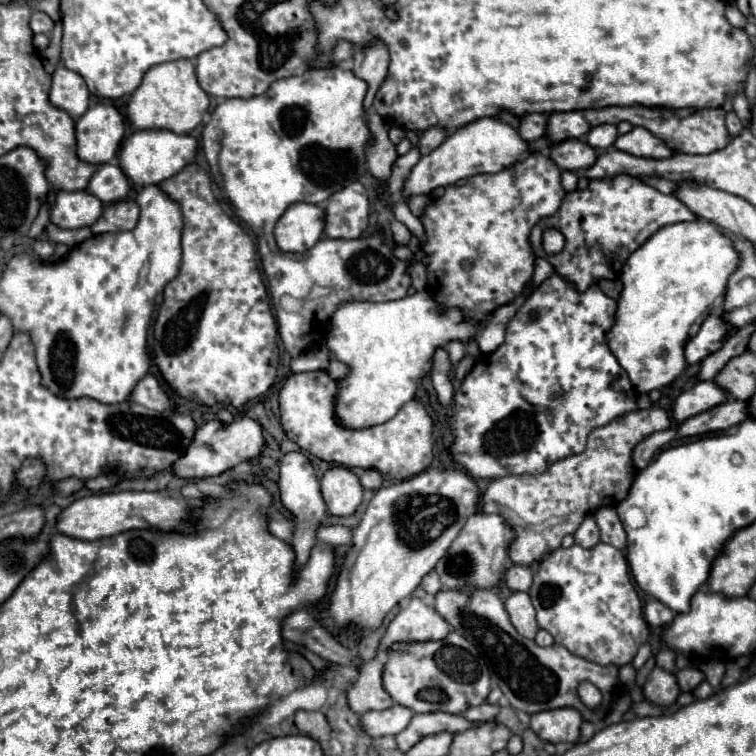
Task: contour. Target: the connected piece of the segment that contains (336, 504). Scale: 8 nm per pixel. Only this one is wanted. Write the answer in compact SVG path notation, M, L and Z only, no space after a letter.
M334 466L326 470L320 486L328 512L334 516L350 516L362 502L364 488L358 476L344 466Z

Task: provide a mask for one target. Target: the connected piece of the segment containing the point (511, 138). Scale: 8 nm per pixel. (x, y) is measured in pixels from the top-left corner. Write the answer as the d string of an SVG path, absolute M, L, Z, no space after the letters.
M480 118L458 130L454 130L436 150L422 156L414 166L410 178L404 184L404 196L428 194L438 186L456 184L462 178L470 178L482 172L500 172L516 164L524 152L528 152L530 144L518 136L518 130L504 124L498 118Z

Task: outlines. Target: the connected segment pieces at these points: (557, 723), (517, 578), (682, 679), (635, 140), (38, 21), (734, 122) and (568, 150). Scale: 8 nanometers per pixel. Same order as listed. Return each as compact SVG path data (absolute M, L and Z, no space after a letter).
M574 708L538 712L530 720L530 728L536 732L536 736L550 744L558 744L558 742L576 744L580 740L580 724L582 724L582 716L578 716Z
M514 564L508 572L506 572L506 586L510 588L510 590L516 590L516 592L526 592L528 588L530 588L530 584L532 584L532 576L534 576L534 572L532 572L532 568L530 566L518 566L518 564Z
M684 668L684 670L678 670L676 678L682 692L692 692L704 680L704 674L698 668Z
M632 128L628 134L618 136L618 140L614 142L614 146L618 150L624 150L632 156L642 156L642 158L670 158L674 154L672 148L666 146L664 140L660 140L658 136L654 136L650 130L646 128Z
M34 12L32 14L32 20L30 20L30 26L32 30L38 34L50 34L52 28L54 28L54 22L50 20L50 16L46 16L44 12Z
M728 112L728 114L726 114L726 130L728 130L730 138L736 138L736 136L740 136L740 132L744 130L742 122L738 120L738 116L736 116L734 112Z
M564 140L564 142L550 148L550 158L558 164L560 170L578 172L578 170L588 170L596 162L598 154L586 142Z

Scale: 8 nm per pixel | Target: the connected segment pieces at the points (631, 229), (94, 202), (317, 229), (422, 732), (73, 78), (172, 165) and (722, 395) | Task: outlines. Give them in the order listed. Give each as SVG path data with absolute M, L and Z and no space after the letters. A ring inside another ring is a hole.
M618 174L610 180L590 180L590 186L586 190L568 192L562 202L562 208L554 216L540 220L532 228L530 242L536 256L546 258L556 268L556 274L564 276L580 292L584 292L590 284L598 282L600 278L616 280L628 256L662 226L686 220L688 222L696 220L696 216L676 196L662 194L656 188L642 184L640 180L628 174ZM546 228L556 228L562 232L566 240L562 252L558 254L544 252L542 234ZM622 248L624 248L624 262L622 262Z
M88 190L60 192L50 212L50 220L60 228L82 228L92 226L100 218L104 204Z
M298 202L288 206L274 226L274 238L282 252L304 252L312 248L322 236L324 208L316 204Z
M428 712L428 714L416 714L408 728L396 736L398 748L402 752L408 752L416 742L420 742L424 736L438 734L438 732L464 732L468 728L476 728L478 722L468 722L460 714L448 714L448 712Z
M62 64L52 72L50 102L56 108L66 110L72 118L80 118L88 110L90 92L82 76L64 68Z
M160 128L138 130L124 140L120 150L120 166L126 172L126 176L138 186L160 184L162 180L176 176L184 166L193 163L196 150L198 150L198 140L190 134L188 136L176 134L172 130L160 130Z
M704 380L694 384L684 394L680 394L678 400L674 402L672 412L676 422L684 422L686 418L706 412L726 400L728 400L728 392L722 386L718 386L714 380Z

